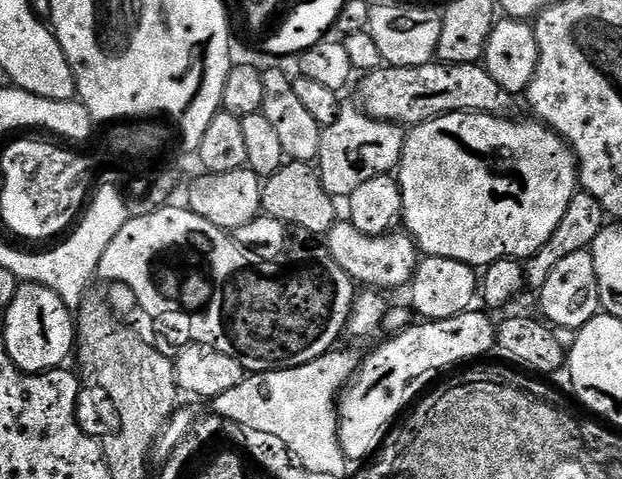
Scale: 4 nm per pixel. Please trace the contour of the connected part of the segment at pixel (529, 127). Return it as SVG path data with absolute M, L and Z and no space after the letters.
M449 112L416 125L406 135L395 179L403 194L404 227L425 256L451 258L481 270L496 260L534 256L563 222L571 198L579 191L573 149L536 119L509 119L513 118L488 112Z

